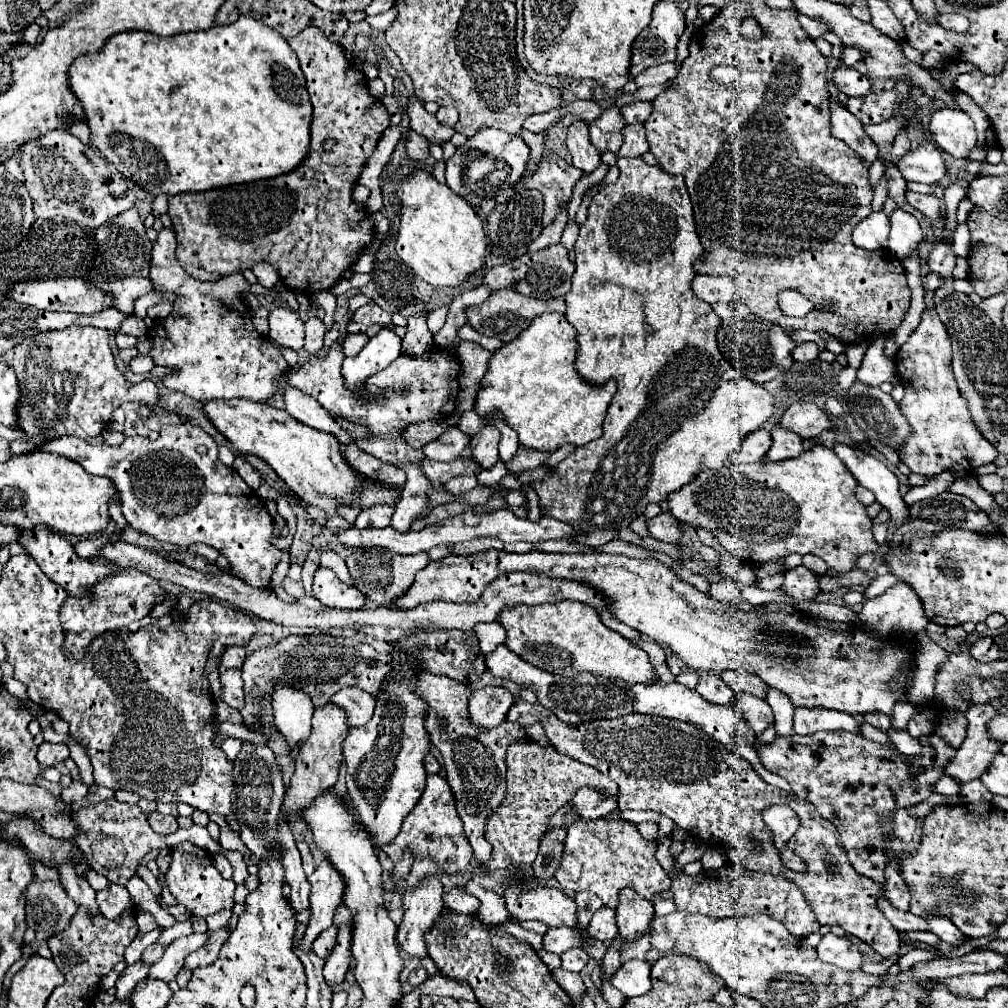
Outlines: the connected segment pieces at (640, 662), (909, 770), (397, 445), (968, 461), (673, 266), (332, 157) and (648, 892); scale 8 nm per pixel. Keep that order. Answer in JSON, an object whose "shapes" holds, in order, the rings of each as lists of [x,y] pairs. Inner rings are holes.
{"shapes":[[[[559,601],[553,605],[525,607],[517,605],[505,609],[499,619],[507,629],[505,645],[531,665],[545,669],[553,675],[575,677],[579,673],[593,673],[597,677],[617,677],[625,683],[659,683],[659,673],[655,671],[649,655],[623,635],[605,627],[599,613],[579,601]]],[[[841,729],[817,731],[805,737],[775,737],[769,747],[757,747],[757,751],[765,769],[781,775],[797,797],[811,801],[821,817],[837,827],[851,865],[861,875],[885,887],[881,839],[887,831],[885,813],[925,801],[933,793],[935,783],[945,775],[945,767],[953,757],[953,747],[937,739],[937,735],[927,735],[919,741],[923,751],[917,759],[901,755],[895,747],[885,747]]],[[[333,343],[327,349],[325,357],[321,357],[319,353],[313,353],[301,367],[287,367],[283,381],[287,381],[289,385],[295,385],[301,391],[305,391],[307,395],[315,397],[321,403],[321,407],[325,407],[329,413],[335,413],[349,421],[367,425],[373,431],[373,435],[371,435],[371,439],[357,441],[357,445],[363,451],[369,451],[375,457],[379,457],[381,461],[393,463],[407,473],[409,481],[403,487],[401,501],[397,503],[393,519],[391,519],[391,527],[399,533],[405,533],[411,529],[413,519],[429,507],[429,491],[445,489],[445,485],[433,485],[425,477],[425,473],[421,471],[421,461],[425,459],[425,455],[413,453],[413,449],[409,449],[399,439],[399,431],[407,423],[413,423],[413,421],[447,421],[449,415],[453,415],[455,399],[459,393],[459,383],[457,383],[459,359],[453,351],[439,349],[439,347],[431,347],[421,357],[401,355],[383,371],[371,375],[365,381],[365,389],[361,389],[359,395],[357,395],[357,391],[351,391],[345,385],[345,379],[341,375],[343,359],[345,359],[343,347],[339,343]]],[[[923,311],[919,327],[897,351],[895,365],[901,385],[905,387],[905,397],[901,399],[899,409],[913,427],[913,433],[899,451],[899,457],[913,473],[933,477],[951,469],[951,463],[959,463],[967,471],[973,471],[997,457],[997,449],[981,435],[981,431],[977,431],[967,399],[955,383],[951,371],[951,343],[937,311]]],[[[619,157],[617,167],[621,171],[619,179],[613,185],[607,185],[601,193],[597,193],[591,199],[587,221],[581,227],[579,239],[573,249],[575,251],[573,285],[571,285],[571,291],[565,295],[565,303],[567,303],[565,317],[579,333],[579,351],[577,351],[577,363],[575,363],[577,371],[587,381],[593,381],[593,383],[605,383],[611,377],[617,379],[617,393],[611,399],[611,405],[607,409],[607,415],[603,421],[603,435],[583,447],[577,447],[577,451],[573,455],[569,455],[567,459],[563,459],[557,465],[555,473],[549,475],[545,481],[533,483],[533,489],[539,493],[539,499],[541,499],[539,505],[541,505],[541,509],[545,509],[545,515],[559,519],[559,521],[573,523],[577,529],[577,541],[583,545],[601,545],[601,543],[615,539],[617,531],[621,527],[627,527],[635,517],[639,517],[645,511],[643,507],[647,503],[659,503],[661,499],[667,499],[669,493],[679,491],[685,483],[693,481],[693,477],[699,475],[703,469],[721,469],[723,465],[729,465],[731,463],[729,457],[733,451],[737,451],[741,441],[751,431],[761,429],[775,411],[775,397],[761,385],[751,383],[751,379],[739,375],[739,371],[733,369],[725,361],[725,357],[721,355],[717,341],[715,341],[719,317],[713,313],[711,305],[693,297],[693,291],[691,291],[691,279],[695,277],[693,261],[703,253],[703,247],[701,247],[701,241],[695,231],[693,209],[691,209],[691,201],[687,195],[683,175],[669,175],[655,165],[647,165],[641,157]]],[[[309,25],[299,35],[289,39],[289,45],[297,53],[313,103],[311,149],[303,163],[293,171],[277,175],[273,179],[209,189],[205,193],[179,193],[169,197],[169,217],[177,235],[179,265],[199,281],[217,281],[233,271],[245,271],[251,269],[255,263],[269,261],[291,291],[311,295],[313,291],[333,287],[339,281],[341,273],[357,259],[357,253],[373,239],[373,221],[363,207],[353,203],[351,191],[357,185],[361,167],[373,153],[381,133],[389,127],[389,113],[379,99],[373,99],[367,93],[365,75],[359,69],[353,69],[353,63],[343,57],[343,47],[331,43],[325,37],[323,29]],[[331,137],[337,141],[337,145],[333,147],[333,151],[325,153],[321,145],[325,139]]],[[[575,817],[573,823],[567,827],[567,835],[579,835],[579,837],[573,845],[573,855],[569,857],[571,867],[569,865],[561,867],[561,875],[559,869],[555,871],[555,879],[563,891],[569,893],[591,891],[611,909],[617,909],[619,893],[625,887],[637,891],[647,901],[653,901],[659,893],[669,891],[671,879],[655,857],[657,841],[643,839],[633,823],[619,817],[617,819]]]]}

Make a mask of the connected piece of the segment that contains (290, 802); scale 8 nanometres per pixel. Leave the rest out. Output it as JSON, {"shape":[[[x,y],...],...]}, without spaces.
{"shape":[[[327,703],[319,707],[313,715],[313,733],[305,741],[305,747],[301,747],[301,755],[295,759],[295,773],[291,777],[291,787],[285,795],[285,819],[291,813],[301,813],[307,803],[319,795],[319,791],[331,787],[337,781],[339,769],[343,765],[343,741],[345,735],[349,733],[349,723],[347,723],[347,713],[343,707],[337,707],[333,703]]]}

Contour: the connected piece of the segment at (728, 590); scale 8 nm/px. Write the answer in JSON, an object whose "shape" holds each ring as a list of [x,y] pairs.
{"shape":[[[723,581],[723,583],[715,583],[709,589],[709,595],[721,603],[733,605],[737,603],[737,599],[741,599],[741,587],[737,585],[737,581]]]}

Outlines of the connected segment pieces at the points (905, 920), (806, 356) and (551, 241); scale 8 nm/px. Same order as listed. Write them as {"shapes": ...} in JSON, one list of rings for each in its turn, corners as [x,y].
{"shapes":[[[[881,895],[881,897],[877,899],[877,907],[885,913],[885,917],[889,919],[889,923],[891,923],[895,929],[899,929],[899,931],[917,931],[917,929],[927,931],[925,921],[923,921],[921,917],[917,917],[917,915],[913,915],[913,913],[903,913],[903,911],[895,909],[885,895]]],[[[809,341],[809,343],[799,343],[795,349],[793,349],[793,357],[795,361],[801,361],[801,363],[807,363],[811,359],[815,359],[819,355],[819,347],[817,343]]],[[[561,211],[561,215],[557,215],[557,223],[553,223],[553,227],[545,227],[541,235],[529,245],[529,251],[541,251],[559,243],[565,225],[567,225],[567,211]]]]}

